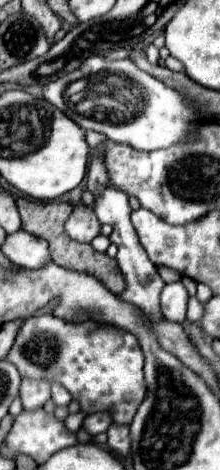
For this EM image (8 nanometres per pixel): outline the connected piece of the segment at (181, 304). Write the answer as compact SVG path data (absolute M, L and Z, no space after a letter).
M181 282L165 284L165 288L161 292L163 316L167 316L167 320L171 320L171 322L183 324L183 320L187 320L187 316L185 316L187 314L187 300L189 300L189 294Z

